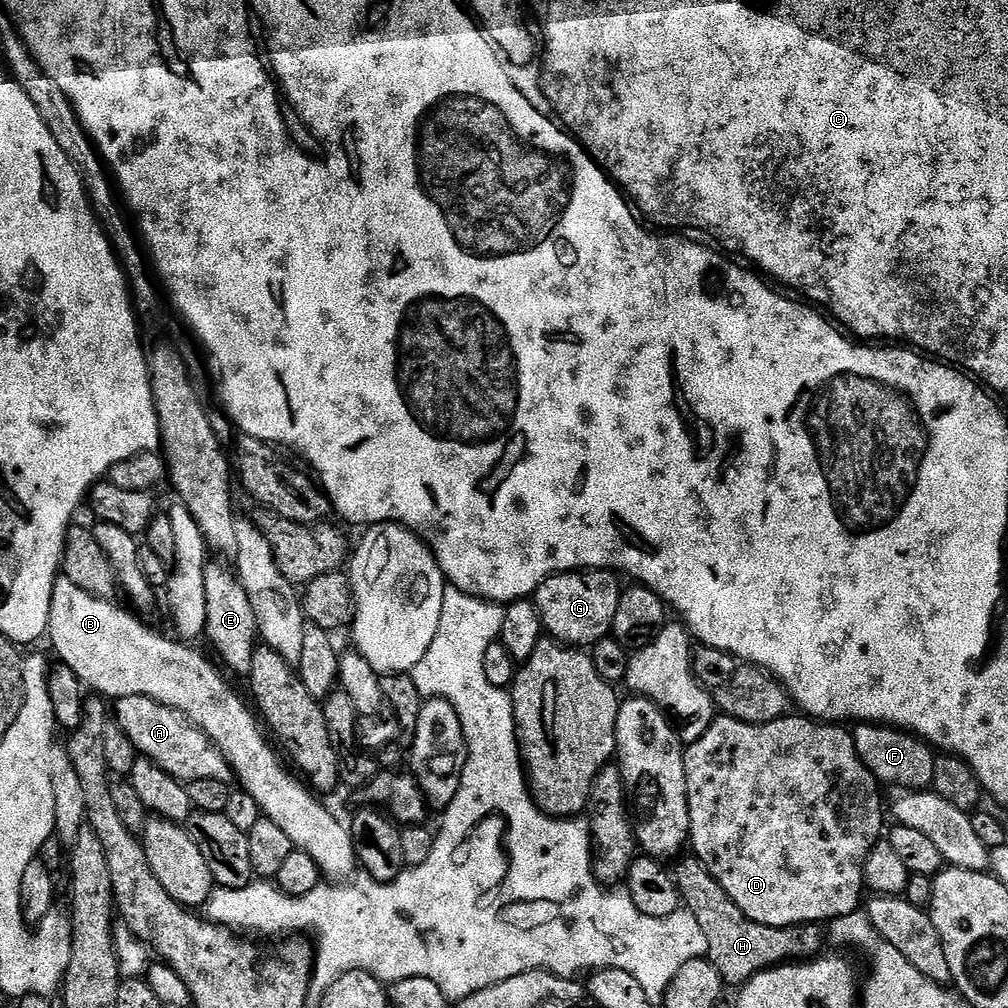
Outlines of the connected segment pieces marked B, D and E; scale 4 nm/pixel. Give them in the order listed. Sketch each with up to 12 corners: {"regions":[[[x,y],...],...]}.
{"regions":[[[57,579],[46,636],[85,689],[154,698],[329,881],[351,831],[196,649]],[[720,714],[691,851],[746,918],[857,911],[885,831],[847,727]],[[206,566],[204,636],[247,677],[254,606],[231,567]]]}

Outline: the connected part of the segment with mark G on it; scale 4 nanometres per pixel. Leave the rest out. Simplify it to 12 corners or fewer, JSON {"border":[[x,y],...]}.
{"border":[[559,572],[534,603],[551,639],[581,650],[609,635],[621,577]]}

